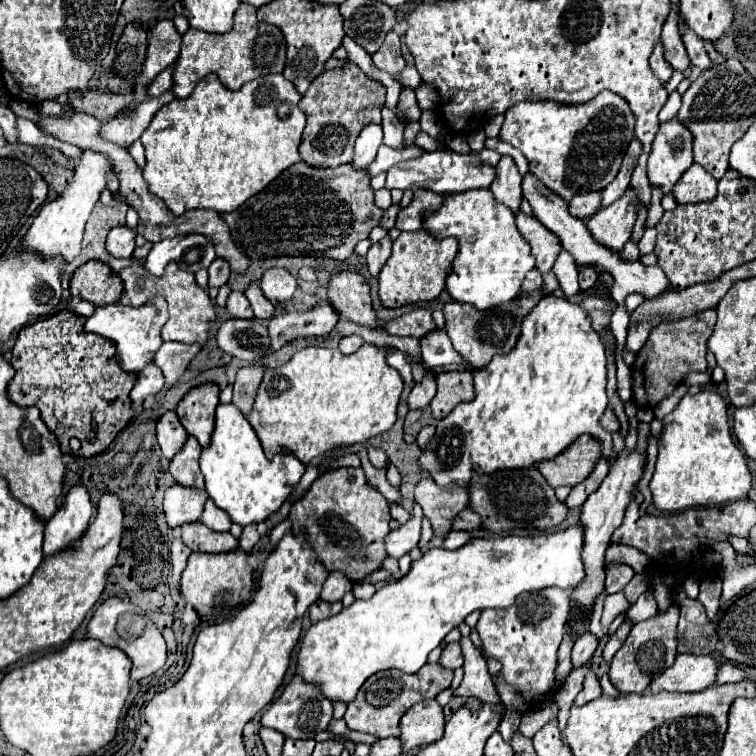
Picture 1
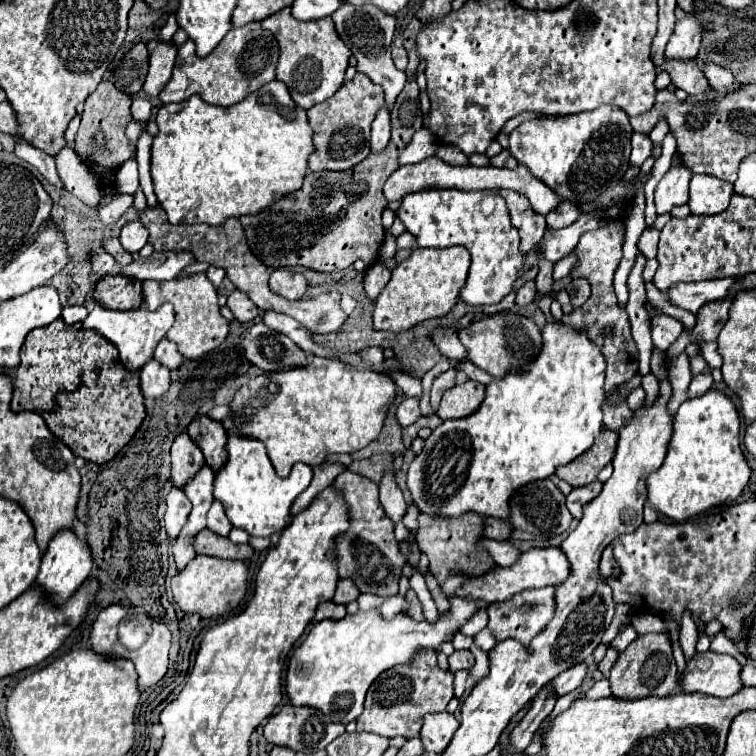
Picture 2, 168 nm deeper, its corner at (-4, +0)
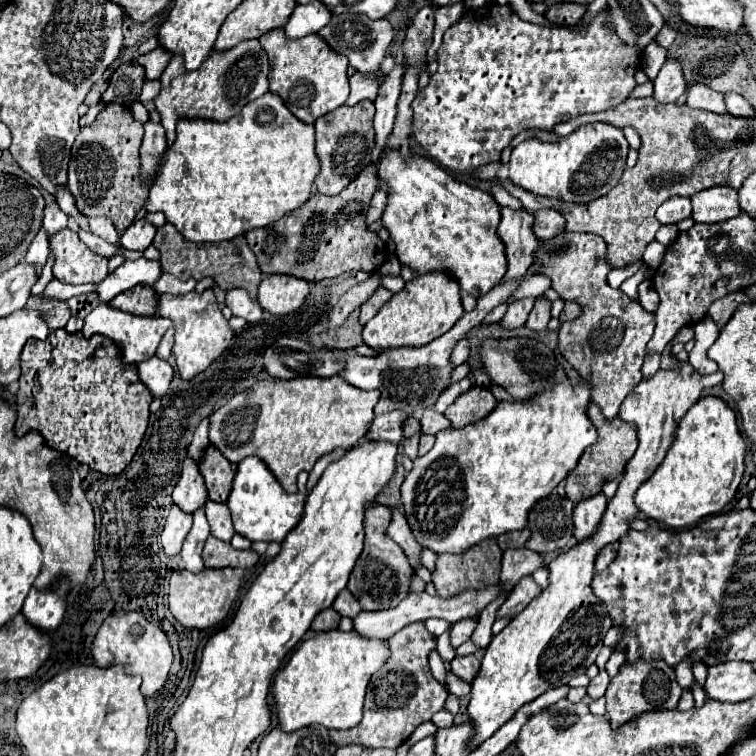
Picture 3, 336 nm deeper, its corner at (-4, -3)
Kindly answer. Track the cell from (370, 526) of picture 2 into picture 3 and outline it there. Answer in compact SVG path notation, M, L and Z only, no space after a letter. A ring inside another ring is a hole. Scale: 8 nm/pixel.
M371 503L365 509L365 547L363 553L359 555L355 569L351 571L349 577L349 591L359 599L361 607L367 611L377 611L377 609L389 609L399 605L407 593L409 593L409 579L413 575L413 569L407 561L407 555L395 541L387 535L387 527L391 523L391 511L385 505Z

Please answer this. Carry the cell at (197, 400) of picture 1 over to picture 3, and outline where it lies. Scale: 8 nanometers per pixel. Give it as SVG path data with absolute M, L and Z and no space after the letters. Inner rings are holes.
M209 445L203 451L203 459L199 461L199 471L205 479L209 499L225 503L229 497L229 489L231 489L231 481L235 477L237 465L227 461L223 457L223 453L219 453L219 449L215 449L215 445Z

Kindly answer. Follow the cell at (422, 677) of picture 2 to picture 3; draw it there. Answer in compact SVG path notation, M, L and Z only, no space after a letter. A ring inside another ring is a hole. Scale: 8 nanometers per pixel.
M421 621L407 625L407 629L395 633L393 639L387 639L387 643L391 647L391 657L369 681L361 723L347 731L329 731L331 741L339 747L359 743L365 747L397 749L417 725L431 721L431 717L443 709L447 701L447 689L431 675L427 663L431 649L435 649L435 637Z

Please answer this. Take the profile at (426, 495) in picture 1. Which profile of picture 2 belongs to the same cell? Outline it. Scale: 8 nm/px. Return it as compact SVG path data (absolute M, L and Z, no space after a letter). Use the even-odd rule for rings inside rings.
M463 514L463 518L419 518L419 532L415 536L417 546L429 558L429 570L437 582L445 582L451 574L461 572L467 576L481 576L495 568L491 554L477 546L483 538L483 518L477 514Z

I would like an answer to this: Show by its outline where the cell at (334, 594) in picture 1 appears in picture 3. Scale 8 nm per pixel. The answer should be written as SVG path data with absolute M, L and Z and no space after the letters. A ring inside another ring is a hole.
M343 589L337 599L333 601L333 609L345 617L355 617L361 611L361 605L357 601L357 597L353 597L353 593L349 589Z

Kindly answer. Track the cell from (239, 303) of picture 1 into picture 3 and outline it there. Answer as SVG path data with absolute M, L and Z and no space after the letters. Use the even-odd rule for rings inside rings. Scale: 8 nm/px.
M231 289L231 291L227 291L225 305L233 311L233 315L243 317L247 323L257 323L261 319L259 303L249 299L245 289Z

